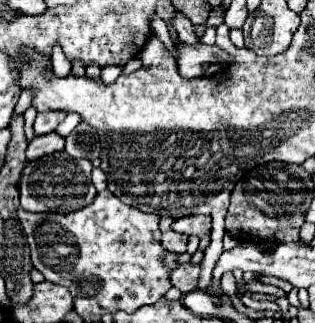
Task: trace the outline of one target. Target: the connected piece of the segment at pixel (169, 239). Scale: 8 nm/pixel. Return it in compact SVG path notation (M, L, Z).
M161 217L161 245L173 253L183 253L187 249L187 237L181 233L175 233L171 229L173 219L171 217Z

